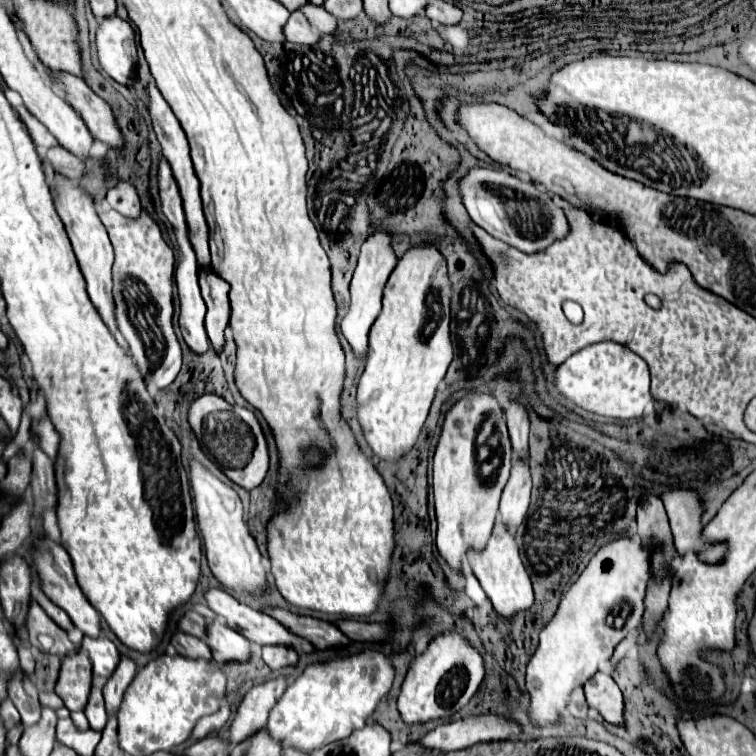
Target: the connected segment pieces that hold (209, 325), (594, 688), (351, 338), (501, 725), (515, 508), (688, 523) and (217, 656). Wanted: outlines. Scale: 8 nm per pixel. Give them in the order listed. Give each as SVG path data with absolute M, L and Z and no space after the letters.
M212 267L198 269L198 281L202 289L202 297L206 301L208 313L206 313L206 331L208 339L212 341L214 349L220 351L224 345L224 329L230 317L230 305L228 305L228 283L216 275Z
M598 673L596 679L592 679L592 683L584 685L584 693L586 693L588 705L594 707L608 725L626 727L624 699L610 675Z
M380 231L380 235L370 235L360 251L360 259L358 259L358 267L354 271L354 277L350 281L350 305L346 315L338 321L338 329L344 335L344 339L350 343L354 357L360 361L366 357L368 351L368 331L372 327L372 323L376 321L378 313L380 313L380 301L382 301L382 291L384 285L392 273L392 269L396 267L396 255L392 251L390 239L388 235L384 235L384 231Z
M486 715L486 717L468 717L450 725L436 727L426 737L418 741L422 749L434 749L440 753L452 753L468 749L482 741L514 739L518 737L518 727L514 721Z
M514 461L508 485L504 487L502 493L500 513L498 513L498 519L508 527L510 533L516 533L516 529L526 519L530 507L530 489L532 489L532 479L526 463Z
M670 491L662 495L672 535L674 535L674 545L680 555L688 551L696 551L704 561L708 563L720 563L724 555L724 545L720 543L704 543L700 539L702 527L702 505L696 493L692 491Z
M218 621L208 625L206 643L212 647L212 655L218 665L232 661L248 663L252 657L252 643L244 639L238 631L232 631L232 627L226 627Z

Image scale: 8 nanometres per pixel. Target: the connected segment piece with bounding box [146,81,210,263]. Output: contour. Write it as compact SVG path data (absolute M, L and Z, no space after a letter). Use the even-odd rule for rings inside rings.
M150 81L146 85L146 95L148 95L148 111L150 111L150 119L152 119L152 127L154 127L154 133L160 141L160 147L162 147L162 155L166 157L166 161L170 163L172 167L172 173L174 173L174 179L180 187L180 195L182 195L182 201L184 201L184 213L186 213L186 219L188 219L188 233L190 233L190 239L192 239L192 245L196 245L196 257L198 257L198 263L208 263L210 261L210 251L208 251L208 227L206 227L206 219L204 219L204 213L202 213L202 201L200 201L200 183L196 179L196 173L194 173L194 167L192 167L192 161L190 161L190 149L188 149L188 141L186 141L186 135L176 119L176 115L172 113L170 105L164 101L162 93L158 91L158 87L154 85L154 81Z

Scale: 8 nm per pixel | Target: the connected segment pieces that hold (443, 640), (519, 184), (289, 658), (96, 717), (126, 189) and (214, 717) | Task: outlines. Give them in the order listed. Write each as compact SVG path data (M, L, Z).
M454 633L438 635L424 653L410 665L398 695L398 711L406 725L422 725L434 719L450 719L462 711L484 679L484 663L480 653Z
M472 167L458 181L458 189L470 219L478 227L524 253L542 251L568 233L568 223L562 209L552 203L548 193L538 191L530 181L520 181L496 169Z
M262 647L262 659L272 671L298 663L298 655L290 647Z
M100 685L92 687L92 693L90 693L90 699L88 699L88 705L86 705L84 713L86 713L92 729L96 729L96 731L104 729L108 715L104 711L104 699L102 699L102 687Z
M118 183L114 189L110 189L106 195L106 201L110 203L112 209L122 213L124 217L138 219L142 213L142 205L136 195L136 189L128 183Z
M222 705L216 713L200 719L200 723L196 723L196 727L192 731L192 739L204 739L204 737L220 731L226 725L228 717L230 717L230 707Z

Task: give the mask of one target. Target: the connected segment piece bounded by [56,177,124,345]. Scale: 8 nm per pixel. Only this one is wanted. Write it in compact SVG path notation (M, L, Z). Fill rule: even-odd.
M56 177L56 191L58 191L58 215L66 227L66 233L70 237L70 243L74 247L80 271L86 279L86 291L88 297L92 299L92 305L96 307L98 315L102 317L104 325L110 329L110 333L124 345L124 339L118 331L116 319L114 319L114 297L112 297L112 263L114 263L114 253L112 253L112 245L108 239L108 233L102 225L102 221L98 219L96 211L94 211L94 203L92 199L70 179L62 179Z

